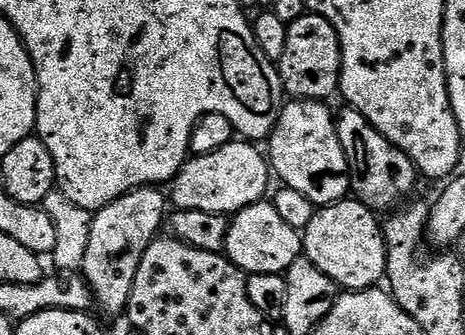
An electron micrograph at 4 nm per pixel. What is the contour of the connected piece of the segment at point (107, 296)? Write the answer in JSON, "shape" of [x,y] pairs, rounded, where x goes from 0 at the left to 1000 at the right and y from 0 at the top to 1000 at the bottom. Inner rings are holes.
{"shape":[[[305,555],[301,567],[286,567],[269,579],[256,597],[230,609],[219,627],[200,639],[196,669],[196,719],[187,725],[187,764],[178,776],[174,806],[183,845],[196,860],[206,922],[226,937],[267,940],[277,922],[277,887],[282,884],[282,848],[290,848],[290,812],[299,812],[299,788],[316,752],[316,740],[329,725],[329,713],[348,696],[351,666],[359,651],[359,591],[346,582],[344,564],[325,555]]]}

